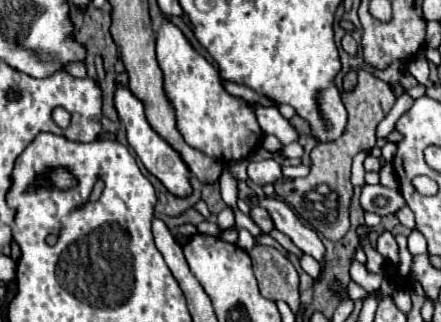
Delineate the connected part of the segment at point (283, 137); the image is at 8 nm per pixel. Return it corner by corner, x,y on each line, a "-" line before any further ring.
255,105
255,109
257,109
259,125
265,133
275,135
283,145
293,143
293,141
299,139
297,129
279,113
277,107
259,107
259,105

